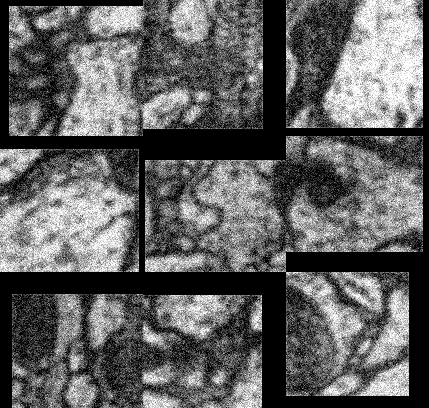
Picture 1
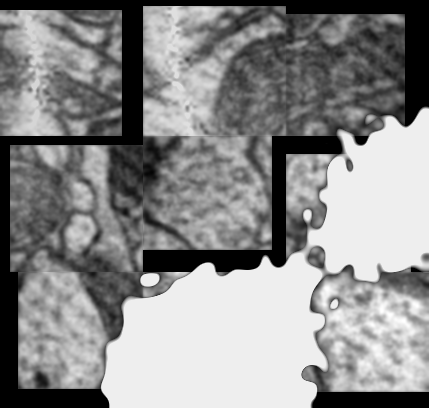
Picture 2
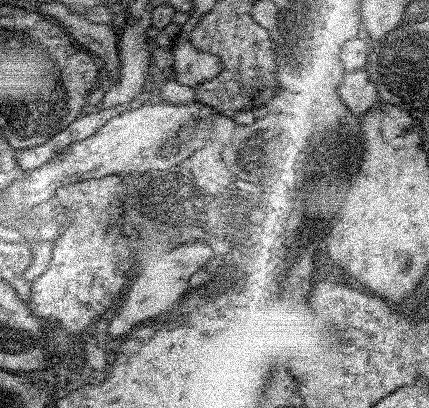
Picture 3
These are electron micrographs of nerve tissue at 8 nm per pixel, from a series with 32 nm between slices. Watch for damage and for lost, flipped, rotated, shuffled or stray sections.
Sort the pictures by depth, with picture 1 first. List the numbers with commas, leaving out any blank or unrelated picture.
1, 3, 2

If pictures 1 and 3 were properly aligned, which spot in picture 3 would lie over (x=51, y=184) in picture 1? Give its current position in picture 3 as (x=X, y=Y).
(x=197, y=316)

